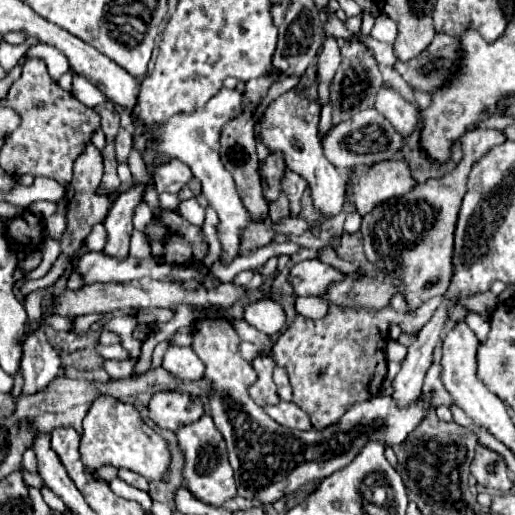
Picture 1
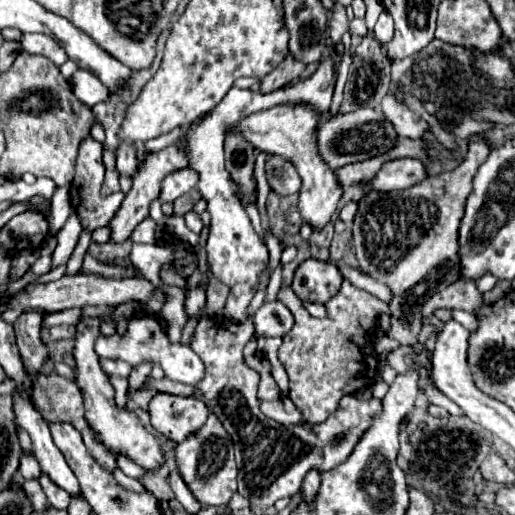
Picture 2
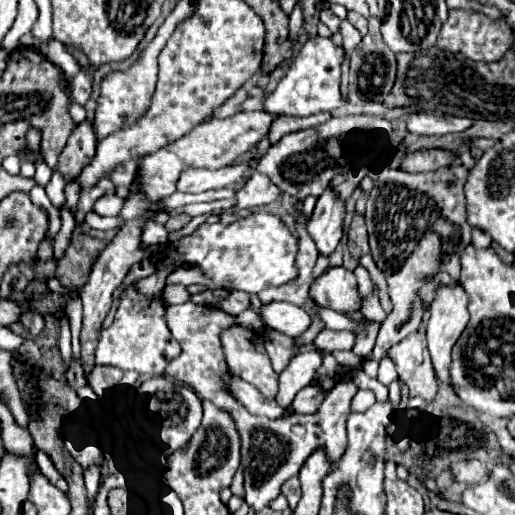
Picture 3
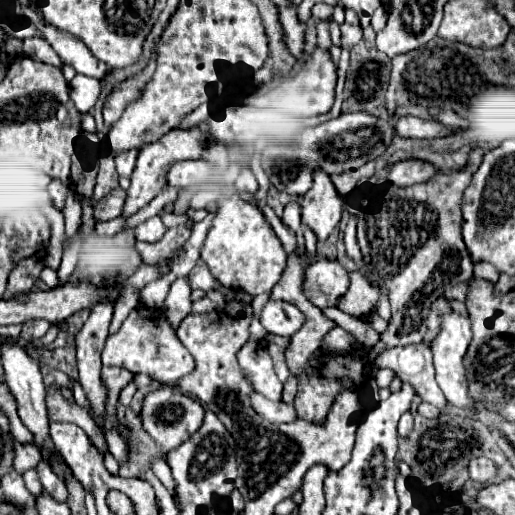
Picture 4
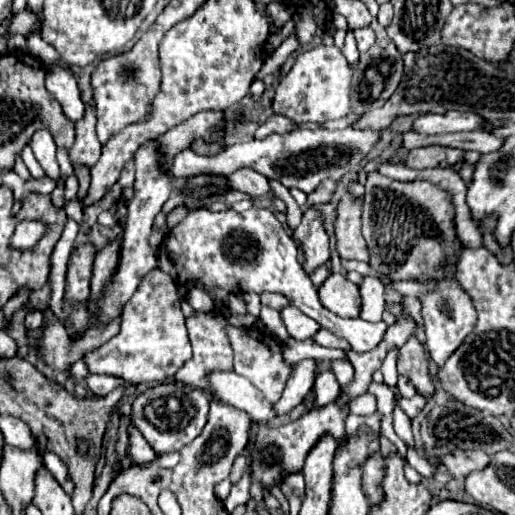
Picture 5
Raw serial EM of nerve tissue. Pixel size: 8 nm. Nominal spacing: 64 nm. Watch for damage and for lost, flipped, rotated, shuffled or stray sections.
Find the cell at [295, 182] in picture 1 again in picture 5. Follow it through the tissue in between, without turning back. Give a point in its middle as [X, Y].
[300, 160]

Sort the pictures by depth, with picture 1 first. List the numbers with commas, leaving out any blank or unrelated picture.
1, 2, 4, 3, 5

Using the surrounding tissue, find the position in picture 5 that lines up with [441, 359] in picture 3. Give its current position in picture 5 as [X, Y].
[443, 368]

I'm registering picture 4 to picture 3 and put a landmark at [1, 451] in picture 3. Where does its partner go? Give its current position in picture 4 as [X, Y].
[3, 454]

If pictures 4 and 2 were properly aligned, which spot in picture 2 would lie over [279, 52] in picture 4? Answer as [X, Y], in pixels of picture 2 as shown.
[292, 49]

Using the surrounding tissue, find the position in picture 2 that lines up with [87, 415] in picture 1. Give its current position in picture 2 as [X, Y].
[87, 413]

